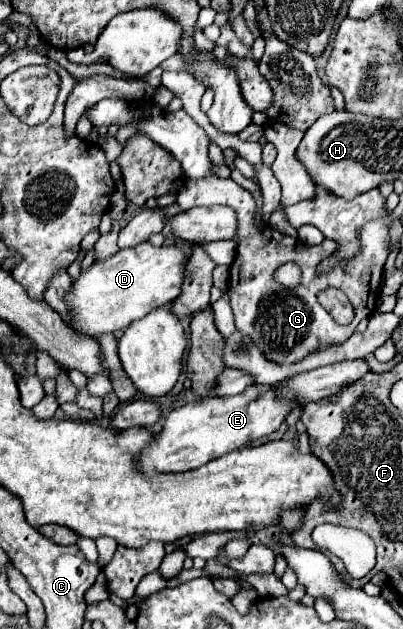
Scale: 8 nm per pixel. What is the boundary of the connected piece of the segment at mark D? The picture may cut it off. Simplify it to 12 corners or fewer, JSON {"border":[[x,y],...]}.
{"border":[[179,246],[95,260],[65,294],[73,330],[125,330],[173,302]]}

